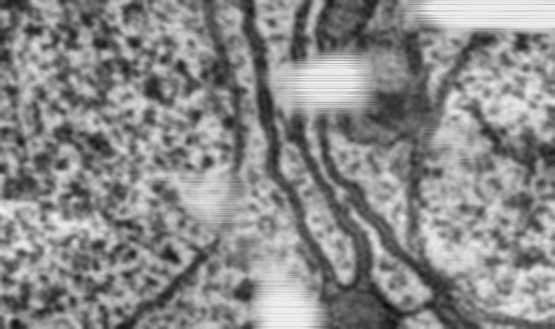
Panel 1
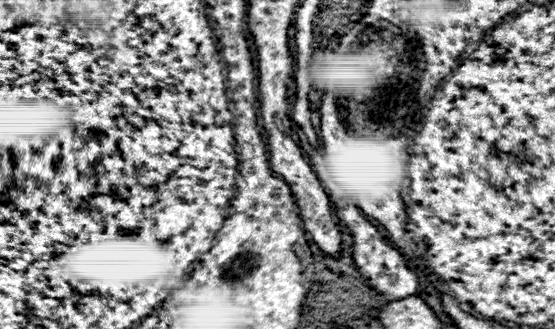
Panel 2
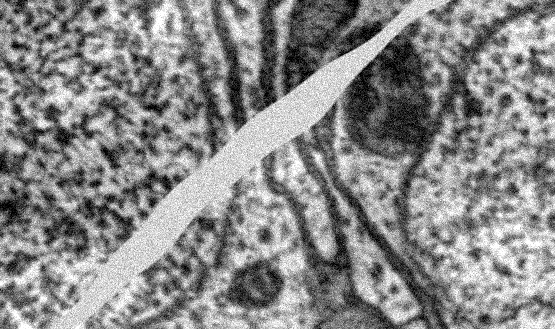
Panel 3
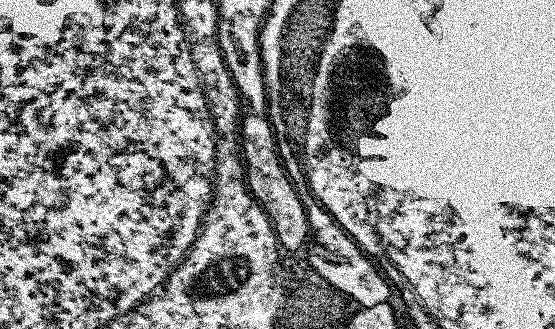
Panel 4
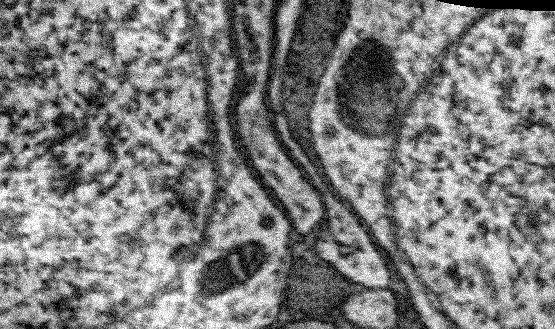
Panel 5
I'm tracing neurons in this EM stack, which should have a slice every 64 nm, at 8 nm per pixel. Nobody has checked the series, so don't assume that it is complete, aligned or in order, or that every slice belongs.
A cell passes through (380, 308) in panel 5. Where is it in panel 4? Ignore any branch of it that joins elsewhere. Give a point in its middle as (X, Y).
(377, 325)

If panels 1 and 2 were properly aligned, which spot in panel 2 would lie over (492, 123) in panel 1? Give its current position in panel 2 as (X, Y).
(481, 125)

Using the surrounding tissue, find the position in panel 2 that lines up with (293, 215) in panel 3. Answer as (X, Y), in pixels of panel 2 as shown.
(289, 205)

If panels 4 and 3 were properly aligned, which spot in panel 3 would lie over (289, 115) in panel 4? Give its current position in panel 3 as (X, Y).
(285, 86)

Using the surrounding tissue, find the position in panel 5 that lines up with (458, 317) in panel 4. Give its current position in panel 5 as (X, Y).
(476, 319)

